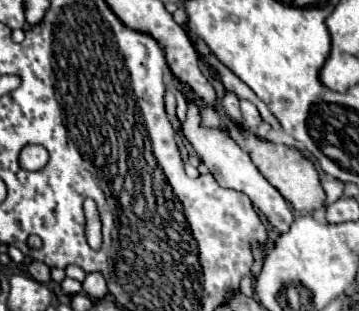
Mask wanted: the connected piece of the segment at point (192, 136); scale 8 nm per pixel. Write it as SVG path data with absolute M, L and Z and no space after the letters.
M191 99L187 103L187 119L181 123L181 129L183 129L183 135L187 137L187 141L191 143L193 151L203 159L203 163L207 165L207 169L211 171L211 175L215 177L215 181L221 187L227 187L227 189L235 189L235 191L245 193L253 201L253 205L265 215L265 219L267 219L269 225L273 225L281 233L287 233L287 229L291 227L293 215L291 215L291 209L285 203L283 195L263 177L263 173L251 161L249 153L243 151L231 139L231 135L223 127L205 127L201 123L201 107L197 105L195 99Z

